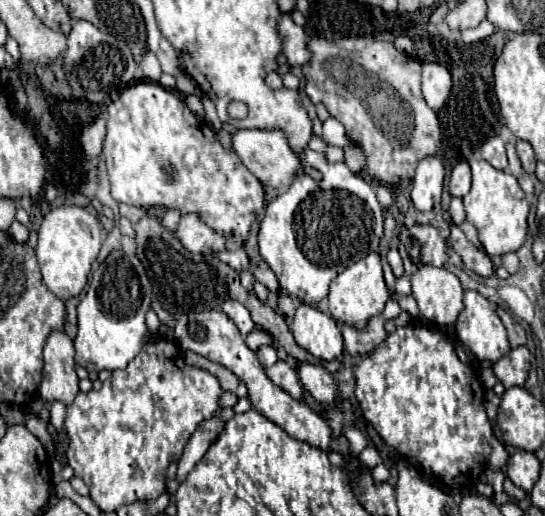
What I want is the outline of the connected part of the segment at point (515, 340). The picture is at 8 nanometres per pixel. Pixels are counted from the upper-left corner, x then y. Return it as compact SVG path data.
M496 308L496 312L498 312L498 316L500 316L500 320L504 322L504 326L506 326L506 330L508 330L508 338L510 338L510 348L518 348L518 346L524 346L526 344L526 332L524 332L524 328L504 310L504 308Z

